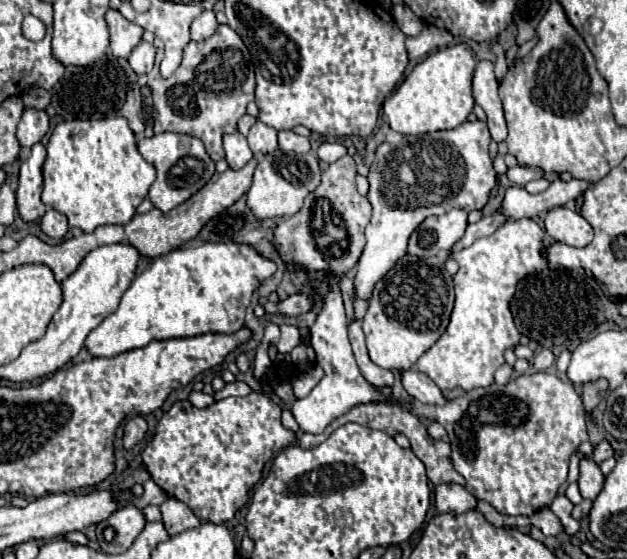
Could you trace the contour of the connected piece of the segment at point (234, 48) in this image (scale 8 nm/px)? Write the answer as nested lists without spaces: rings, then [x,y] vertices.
[[[217,26],[215,34],[207,40],[195,42],[191,40],[183,50],[181,66],[173,72],[173,76],[163,78],[159,74],[159,64],[163,58],[163,50],[157,50],[155,66],[147,74],[147,86],[155,104],[155,134],[161,132],[179,132],[199,138],[205,144],[211,160],[223,160],[223,134],[231,134],[237,130],[237,120],[245,114],[247,104],[253,100],[253,94],[247,92],[245,80],[255,80],[251,68],[251,56],[241,36],[229,26]]]

